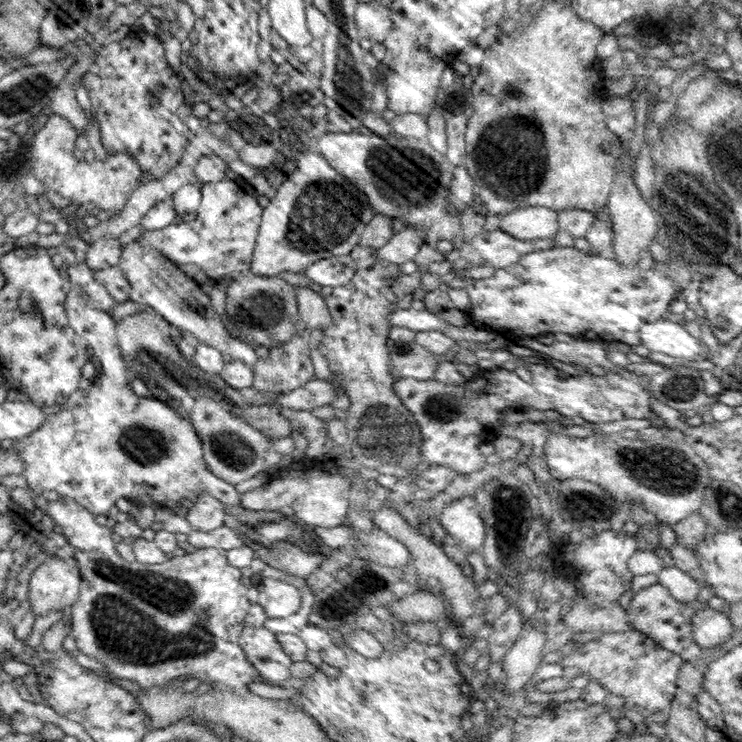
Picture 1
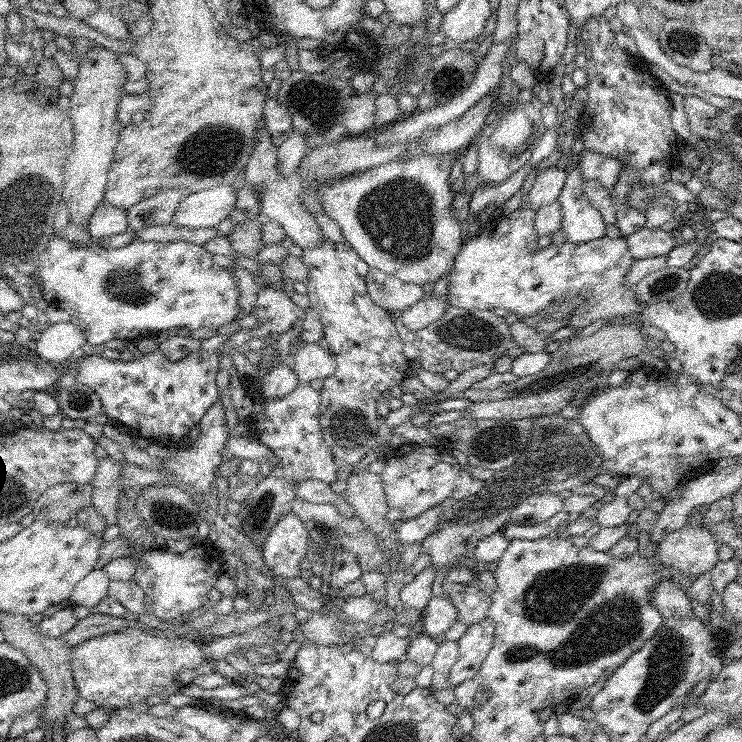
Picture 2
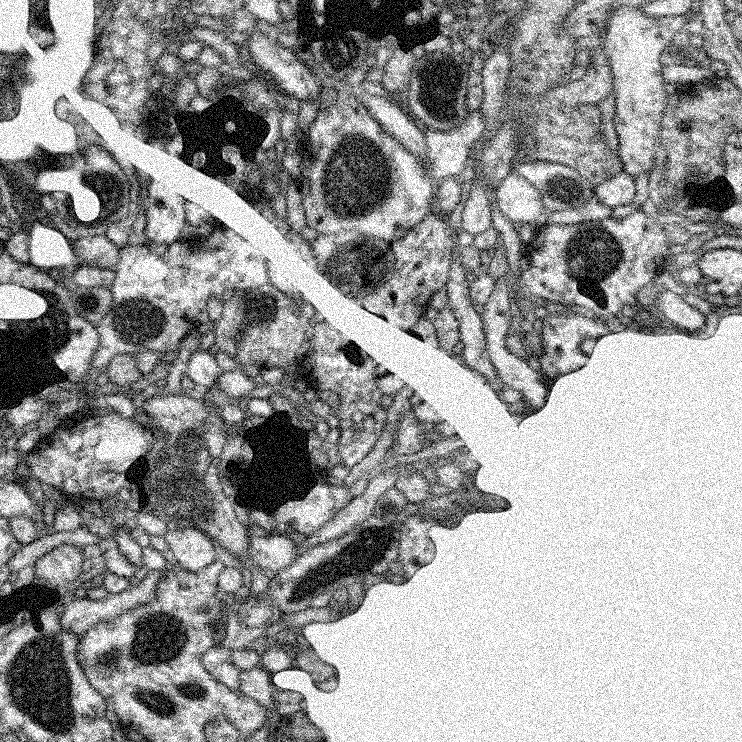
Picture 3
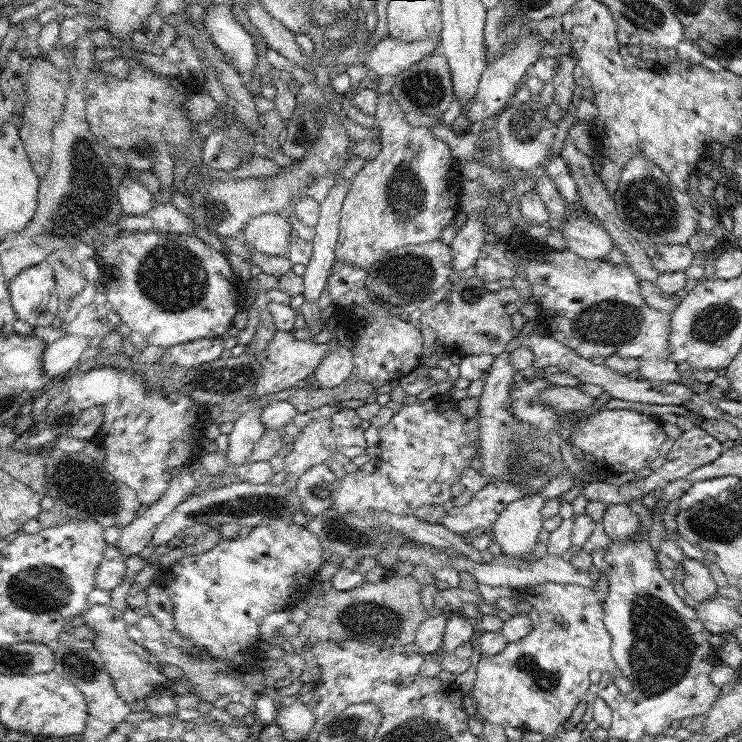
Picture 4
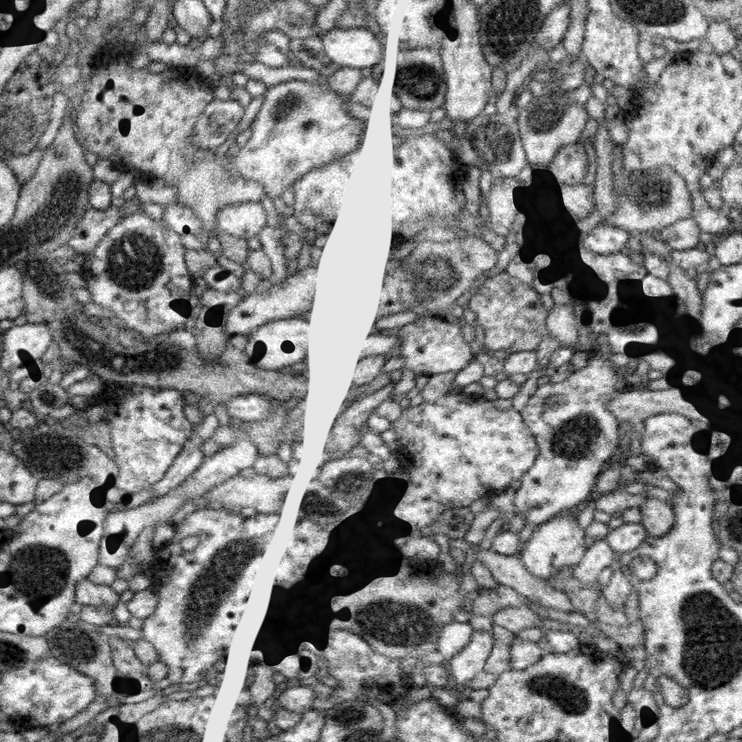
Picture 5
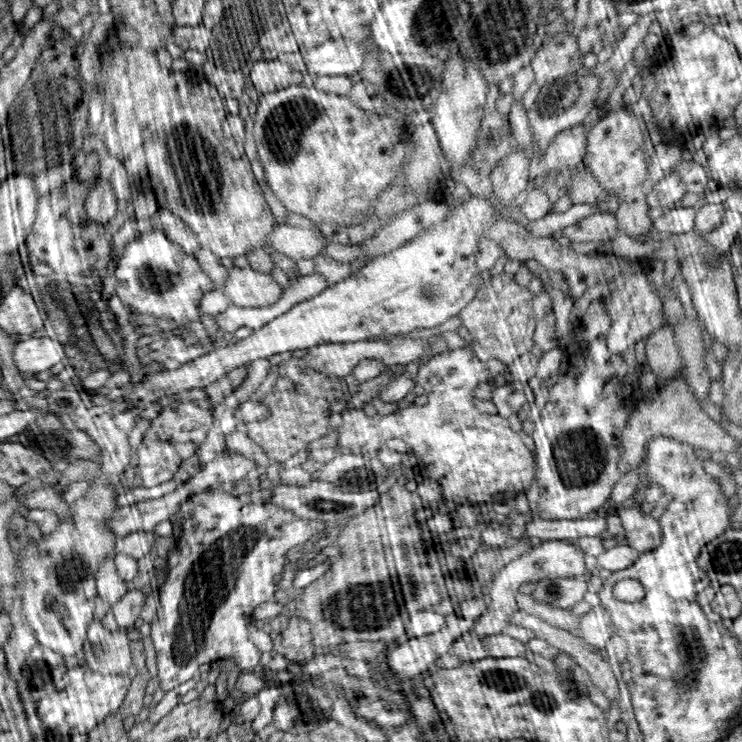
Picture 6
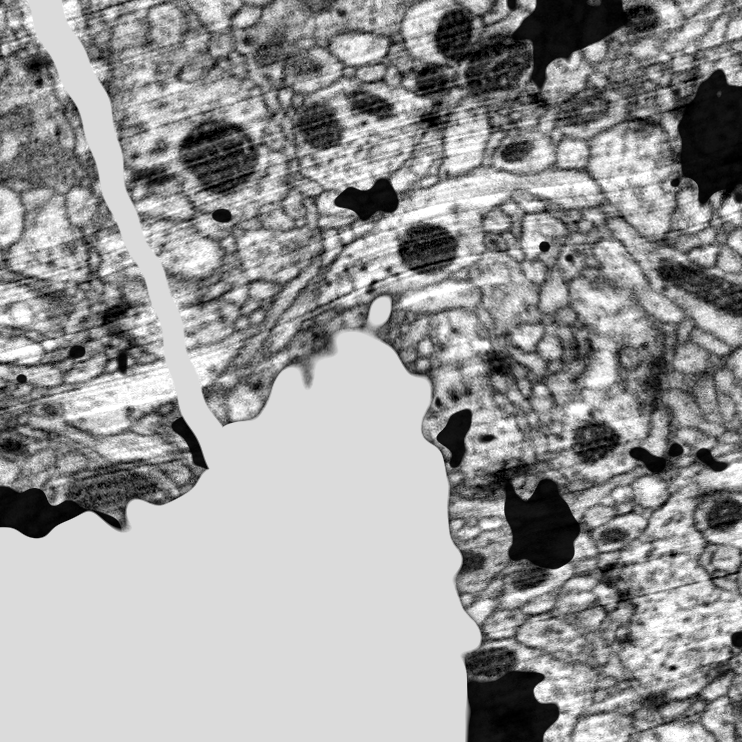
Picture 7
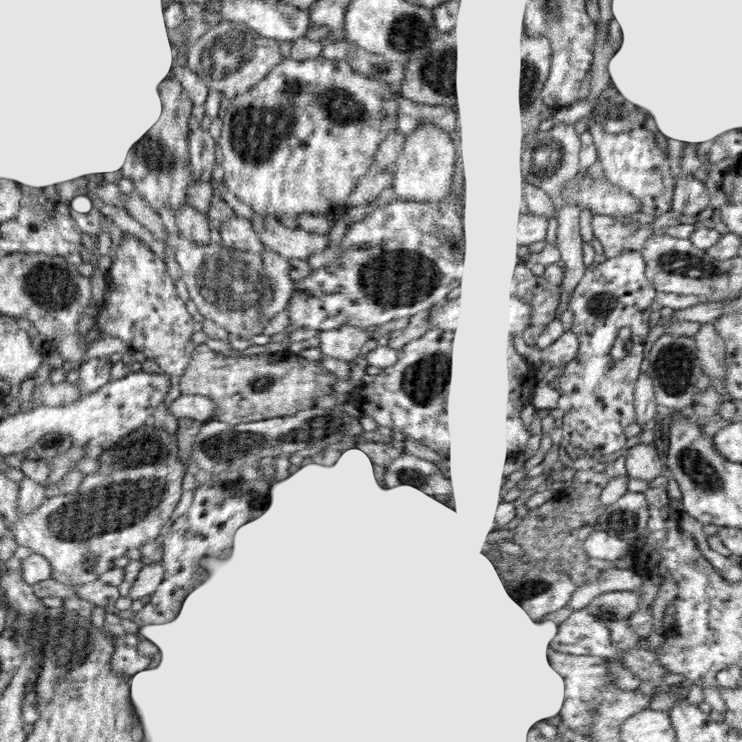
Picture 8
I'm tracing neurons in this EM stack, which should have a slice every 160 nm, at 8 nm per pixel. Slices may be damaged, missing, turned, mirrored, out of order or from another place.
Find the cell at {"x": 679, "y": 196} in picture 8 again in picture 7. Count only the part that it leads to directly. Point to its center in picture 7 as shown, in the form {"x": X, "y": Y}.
{"x": 693, "y": 213}

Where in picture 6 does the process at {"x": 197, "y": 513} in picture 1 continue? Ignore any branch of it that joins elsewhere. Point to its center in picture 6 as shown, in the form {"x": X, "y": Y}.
{"x": 554, "y": 559}

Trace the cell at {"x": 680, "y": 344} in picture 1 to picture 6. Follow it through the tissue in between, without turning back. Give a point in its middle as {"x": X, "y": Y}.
{"x": 34, "y": 355}

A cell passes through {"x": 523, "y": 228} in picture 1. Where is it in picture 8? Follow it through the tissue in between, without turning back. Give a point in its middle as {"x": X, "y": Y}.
{"x": 290, "y": 244}

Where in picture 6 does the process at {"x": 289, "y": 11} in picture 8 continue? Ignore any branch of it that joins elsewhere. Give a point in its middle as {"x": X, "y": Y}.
{"x": 337, "y": 58}

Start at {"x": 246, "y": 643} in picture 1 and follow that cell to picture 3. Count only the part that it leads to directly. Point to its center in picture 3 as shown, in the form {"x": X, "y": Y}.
{"x": 218, "y": 661}

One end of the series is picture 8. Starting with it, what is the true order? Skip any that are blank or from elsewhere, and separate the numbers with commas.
8, 7, 6, 5, 4, 3, 2, 1

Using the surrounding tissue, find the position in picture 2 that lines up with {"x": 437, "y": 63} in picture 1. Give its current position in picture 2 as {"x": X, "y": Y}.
{"x": 316, "y": 53}

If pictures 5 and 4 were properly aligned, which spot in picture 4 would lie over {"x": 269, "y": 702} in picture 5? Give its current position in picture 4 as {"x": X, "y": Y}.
{"x": 269, "y": 719}

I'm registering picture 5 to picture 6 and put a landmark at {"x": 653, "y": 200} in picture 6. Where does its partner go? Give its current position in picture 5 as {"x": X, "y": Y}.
{"x": 673, "y": 232}

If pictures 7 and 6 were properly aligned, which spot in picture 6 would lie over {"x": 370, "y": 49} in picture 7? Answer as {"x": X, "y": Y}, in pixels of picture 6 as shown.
{"x": 332, "y": 55}

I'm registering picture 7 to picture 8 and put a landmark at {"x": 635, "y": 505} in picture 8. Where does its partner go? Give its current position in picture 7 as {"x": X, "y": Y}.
{"x": 634, "y": 521}

